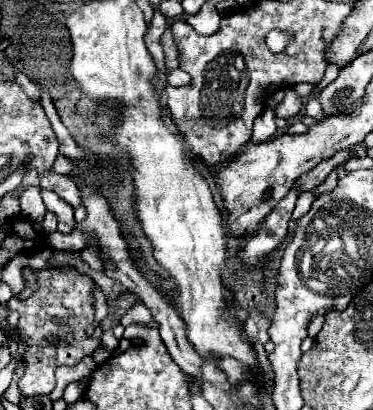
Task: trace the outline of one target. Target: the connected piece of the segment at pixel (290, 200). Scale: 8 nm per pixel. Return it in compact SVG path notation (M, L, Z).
M293 186L287 192L287 196L273 208L273 212L269 216L265 216L265 220L259 224L257 232L247 236L247 244L239 254L239 258L247 266L255 266L261 256L269 254L273 248L277 248L279 244L285 242L287 230L289 230L287 224L291 220L291 214L293 214L299 194L301 192L297 192L297 186Z

